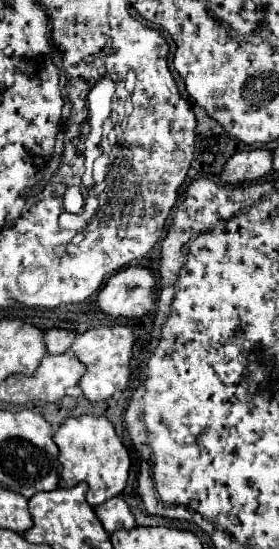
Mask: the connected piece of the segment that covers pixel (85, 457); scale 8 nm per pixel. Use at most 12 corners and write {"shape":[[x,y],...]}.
{"shape":[[107,417],[65,419],[59,487],[91,507],[125,489],[131,457]]}

